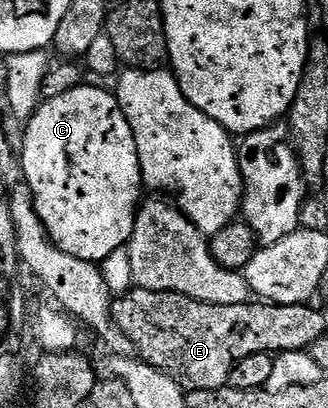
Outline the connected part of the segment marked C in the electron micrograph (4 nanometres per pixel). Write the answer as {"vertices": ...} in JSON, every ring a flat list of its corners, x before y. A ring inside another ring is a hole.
{"vertices":[[88,87,75,88,41,103,23,125,24,149,19,149,18,159,23,179,32,191,38,218,44,223,52,243,66,254,74,254,74,258,100,264,132,239,136,214,142,204,142,177,138,146,115,95,109,89,107,92,104,88]]}

